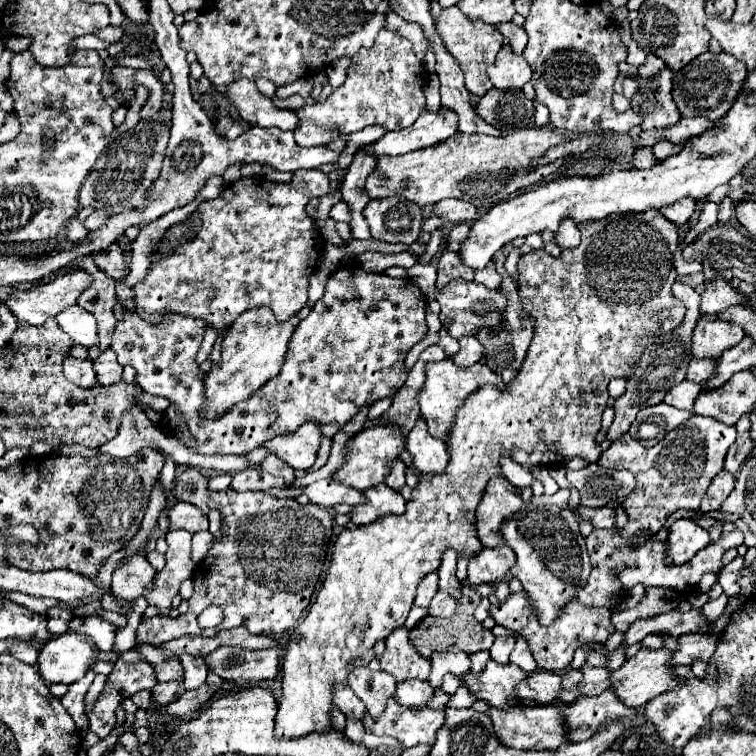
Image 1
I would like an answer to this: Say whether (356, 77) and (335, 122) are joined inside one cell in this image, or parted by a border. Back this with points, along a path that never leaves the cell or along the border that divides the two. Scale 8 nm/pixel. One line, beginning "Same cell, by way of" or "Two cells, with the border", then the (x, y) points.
Same cell, by way of (344, 114)

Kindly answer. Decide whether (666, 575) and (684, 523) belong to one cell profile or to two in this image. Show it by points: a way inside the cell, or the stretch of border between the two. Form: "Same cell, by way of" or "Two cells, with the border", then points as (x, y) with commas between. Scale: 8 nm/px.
Two cells, with the border (665, 541), (668, 565), (681, 565), (688, 562), (699, 550), (708, 546), (712, 541)

